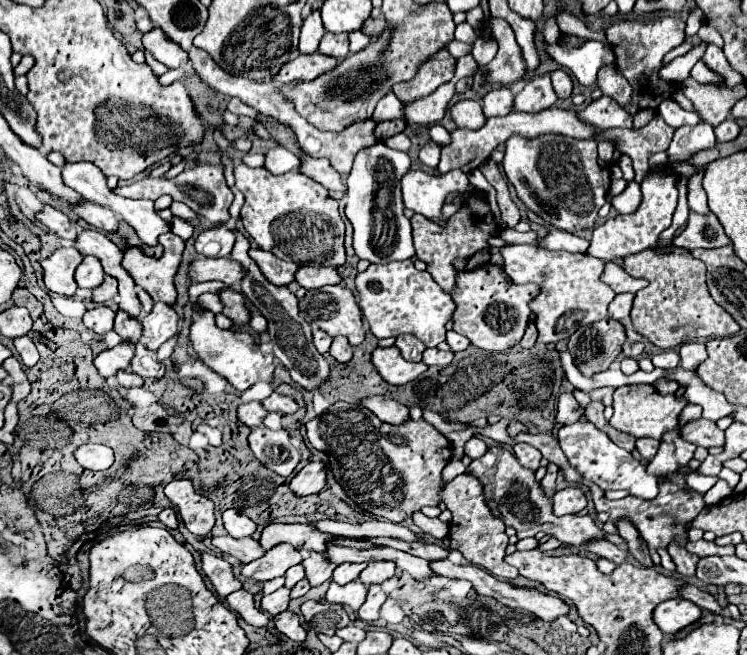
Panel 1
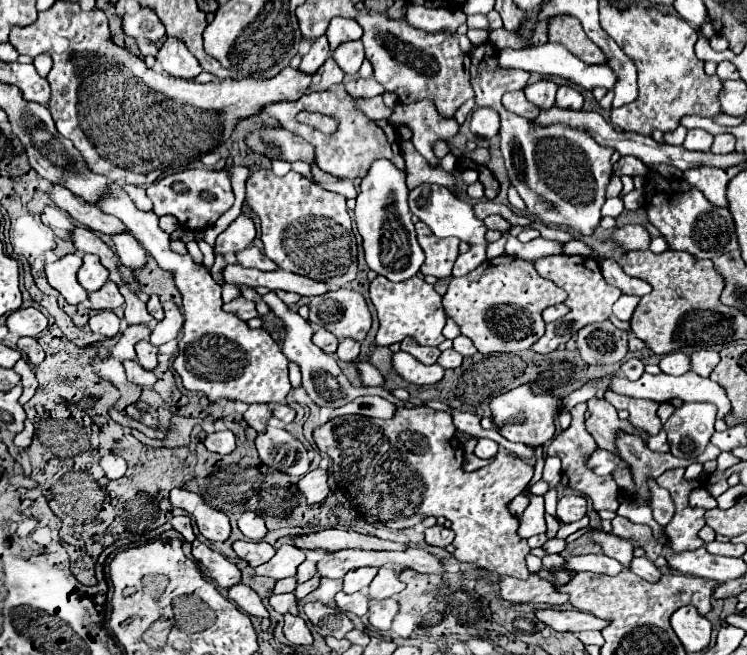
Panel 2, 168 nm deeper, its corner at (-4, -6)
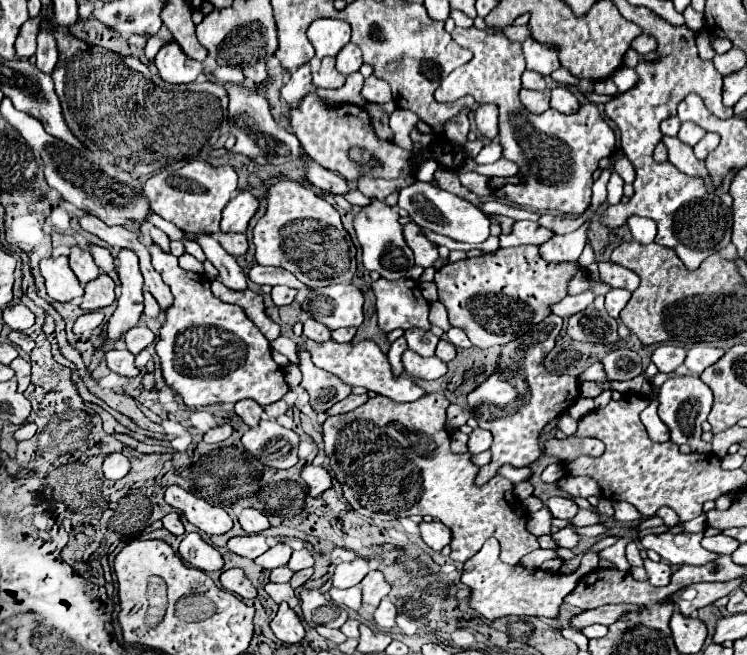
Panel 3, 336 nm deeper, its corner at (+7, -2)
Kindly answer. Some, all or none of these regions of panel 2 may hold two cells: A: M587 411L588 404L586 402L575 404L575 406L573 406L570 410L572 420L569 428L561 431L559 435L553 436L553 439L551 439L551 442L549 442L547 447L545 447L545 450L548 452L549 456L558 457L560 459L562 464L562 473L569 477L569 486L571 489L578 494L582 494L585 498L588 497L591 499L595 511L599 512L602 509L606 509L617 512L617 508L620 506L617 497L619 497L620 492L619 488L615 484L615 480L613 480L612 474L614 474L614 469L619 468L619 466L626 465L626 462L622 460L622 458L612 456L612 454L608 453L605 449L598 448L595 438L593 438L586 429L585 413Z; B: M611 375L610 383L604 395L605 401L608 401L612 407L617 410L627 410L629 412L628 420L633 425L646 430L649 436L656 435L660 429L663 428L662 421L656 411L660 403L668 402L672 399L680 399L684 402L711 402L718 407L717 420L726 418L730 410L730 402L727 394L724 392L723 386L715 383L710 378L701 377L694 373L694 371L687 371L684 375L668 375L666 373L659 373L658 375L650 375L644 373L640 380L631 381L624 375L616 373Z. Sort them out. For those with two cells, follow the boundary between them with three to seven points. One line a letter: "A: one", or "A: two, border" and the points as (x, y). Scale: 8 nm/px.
A: two, border (597, 447), (587, 458), (587, 464), (596, 473), (611, 475)
B: two, border (607, 390), (613, 390), (626, 396), (651, 399), (658, 404)

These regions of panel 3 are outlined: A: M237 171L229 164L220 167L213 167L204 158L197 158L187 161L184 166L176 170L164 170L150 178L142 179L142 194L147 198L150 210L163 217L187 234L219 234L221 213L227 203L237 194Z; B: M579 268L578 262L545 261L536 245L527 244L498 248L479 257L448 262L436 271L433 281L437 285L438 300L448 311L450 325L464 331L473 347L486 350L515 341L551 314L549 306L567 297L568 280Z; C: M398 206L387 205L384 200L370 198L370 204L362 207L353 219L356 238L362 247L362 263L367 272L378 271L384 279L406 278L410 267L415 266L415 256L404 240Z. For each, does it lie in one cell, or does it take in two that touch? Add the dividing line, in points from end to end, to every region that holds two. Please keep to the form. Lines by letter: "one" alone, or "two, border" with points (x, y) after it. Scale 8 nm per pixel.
A: one
B: one
C: one

